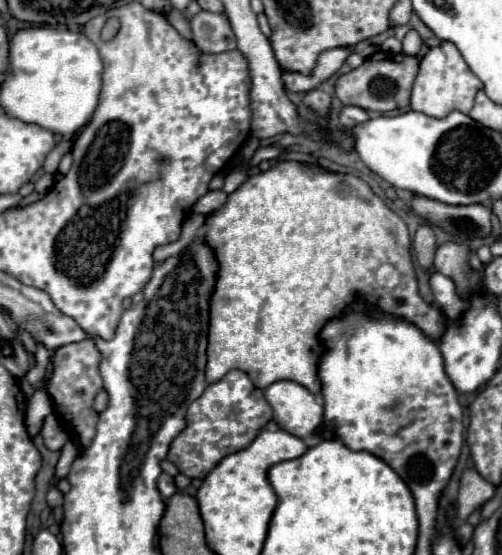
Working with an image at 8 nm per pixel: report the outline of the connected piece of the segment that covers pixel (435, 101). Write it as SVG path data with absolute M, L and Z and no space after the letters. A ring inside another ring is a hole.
M442 41L438 47L430 47L430 51L420 61L420 71L412 87L410 107L430 117L444 117L454 109L462 113L470 113L470 109L474 107L474 97L480 89L484 89L482 81L468 69L456 45L450 41Z

